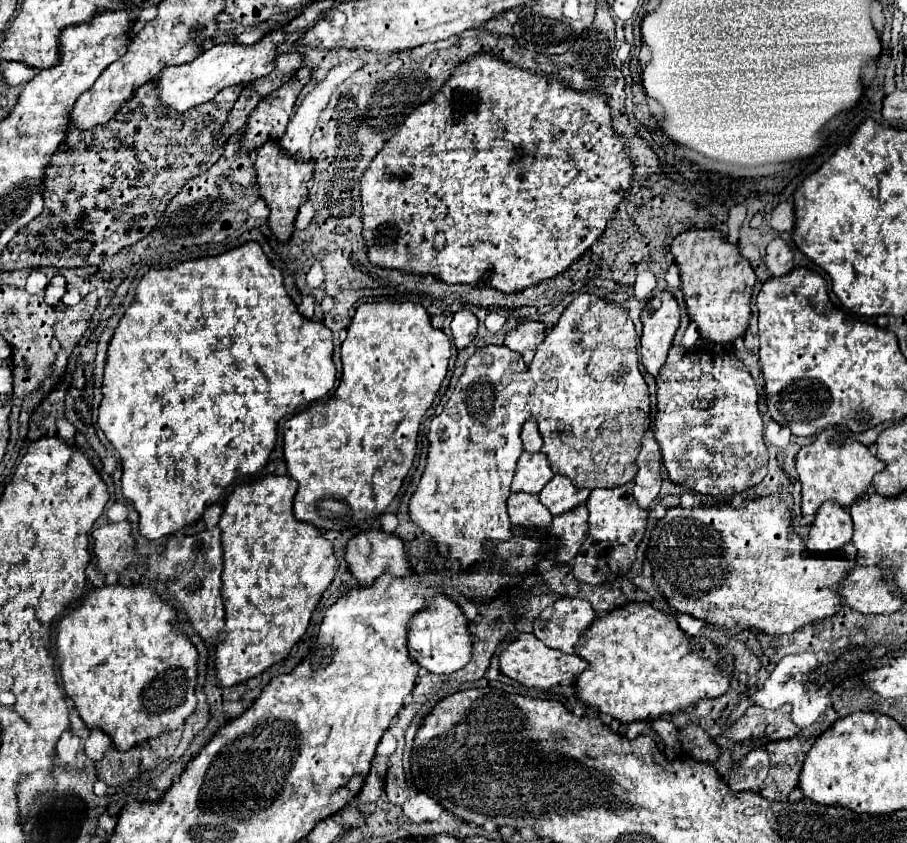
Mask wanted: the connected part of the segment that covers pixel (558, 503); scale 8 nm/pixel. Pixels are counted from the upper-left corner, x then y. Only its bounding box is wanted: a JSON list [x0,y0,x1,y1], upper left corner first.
[540,476,588,516]

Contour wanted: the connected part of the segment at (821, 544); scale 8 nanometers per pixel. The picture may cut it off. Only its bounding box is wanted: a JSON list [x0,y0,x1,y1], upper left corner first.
[806,502,852,556]

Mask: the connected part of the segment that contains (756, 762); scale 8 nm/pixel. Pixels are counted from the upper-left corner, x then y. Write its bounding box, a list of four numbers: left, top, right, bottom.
[728,748,768,792]

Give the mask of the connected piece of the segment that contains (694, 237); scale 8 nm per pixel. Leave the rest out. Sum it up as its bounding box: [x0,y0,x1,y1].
[670,230,756,344]

